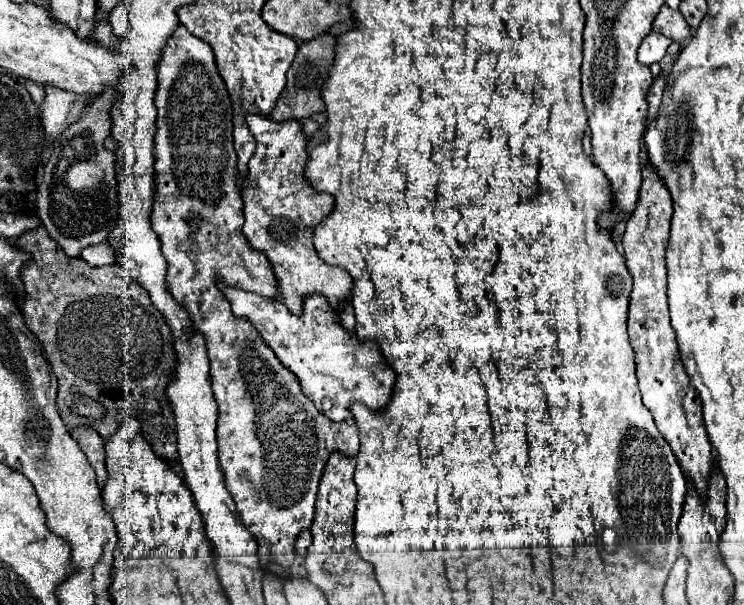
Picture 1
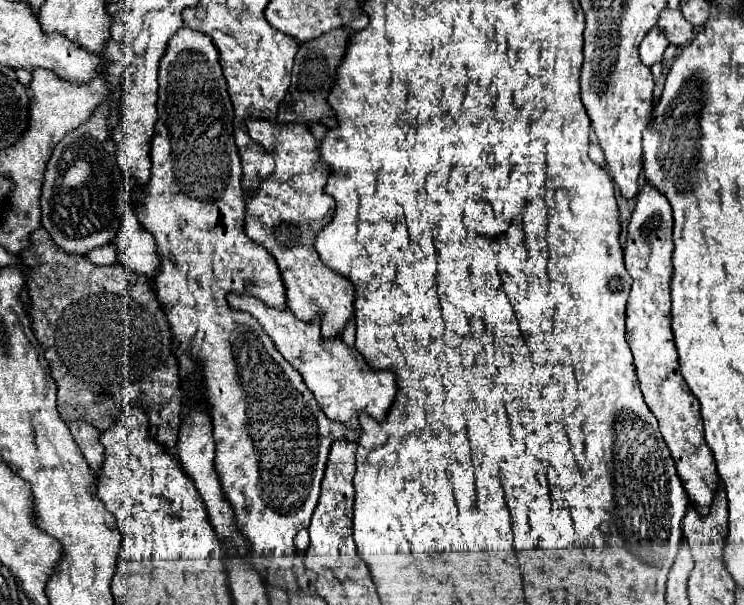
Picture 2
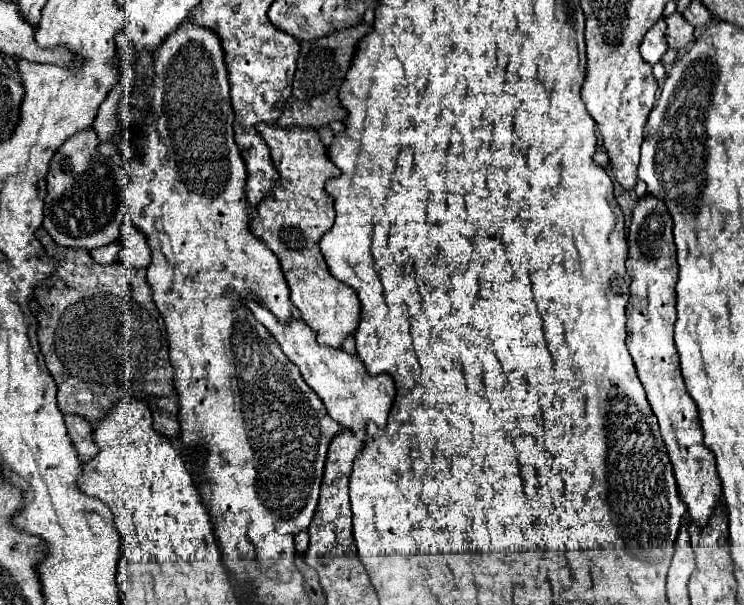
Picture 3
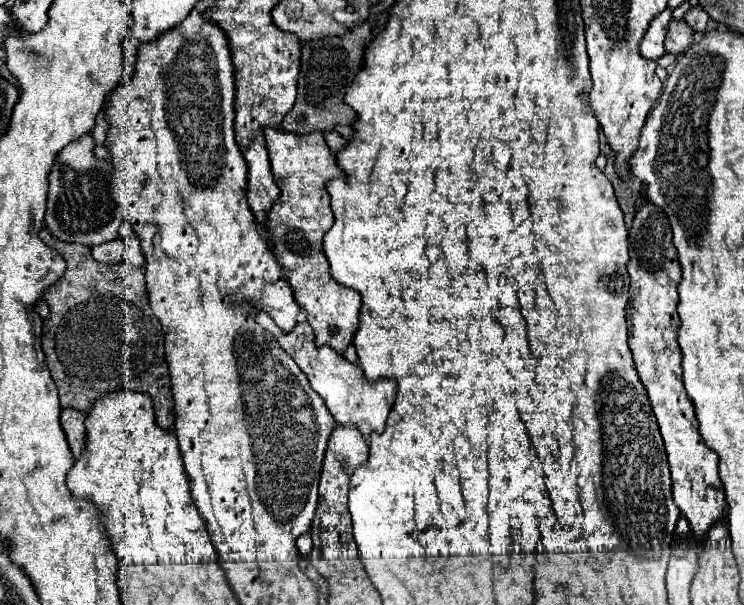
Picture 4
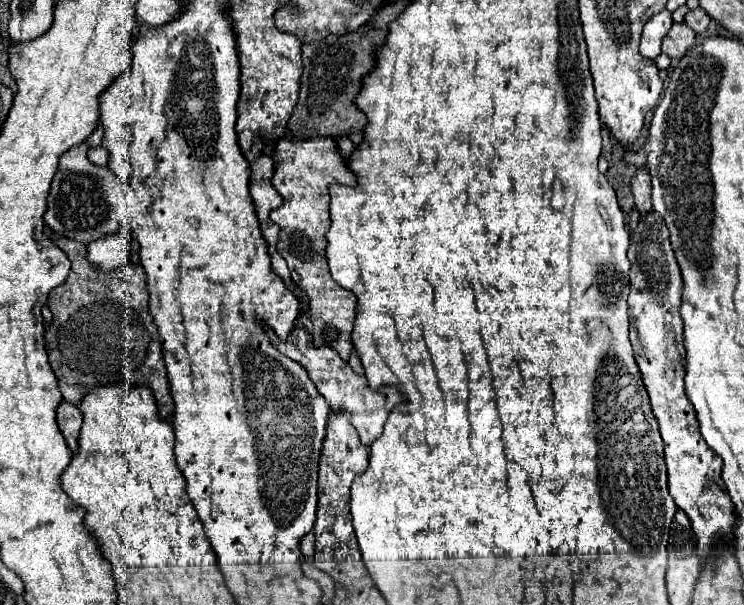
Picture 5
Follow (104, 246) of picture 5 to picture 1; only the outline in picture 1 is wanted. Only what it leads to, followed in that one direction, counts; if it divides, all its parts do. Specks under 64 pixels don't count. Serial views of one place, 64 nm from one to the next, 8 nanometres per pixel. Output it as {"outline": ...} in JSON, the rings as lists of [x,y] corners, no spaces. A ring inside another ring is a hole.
{"outline":[[[108,242],[84,248],[84,252],[80,254],[80,258],[86,260],[88,264],[92,264],[92,266],[106,266],[106,264],[116,262],[116,256],[114,256],[114,252],[112,252],[112,248],[110,248]]]}

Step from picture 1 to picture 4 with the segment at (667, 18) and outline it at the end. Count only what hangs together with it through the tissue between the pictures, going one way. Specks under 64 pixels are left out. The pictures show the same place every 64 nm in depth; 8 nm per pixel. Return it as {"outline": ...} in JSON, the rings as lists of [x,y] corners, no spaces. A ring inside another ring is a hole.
{"outline":[[[670,20],[670,28],[668,28],[668,34],[666,34],[666,52],[672,52],[672,54],[680,54],[684,52],[690,44],[694,42],[694,30],[684,22],[684,20]]]}

